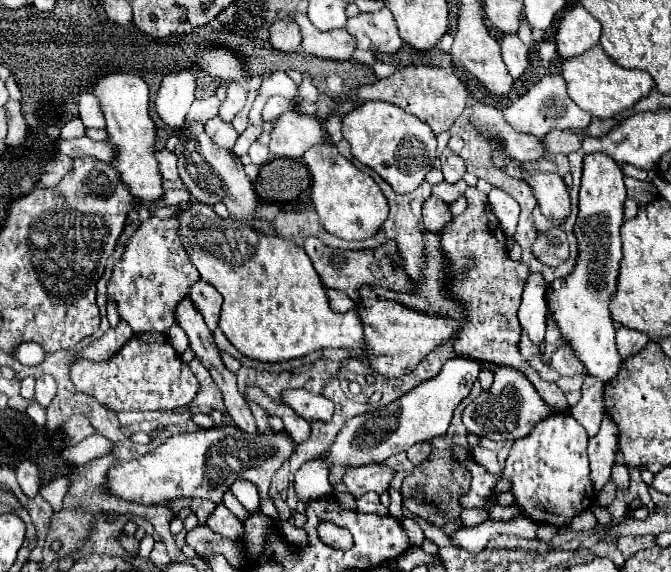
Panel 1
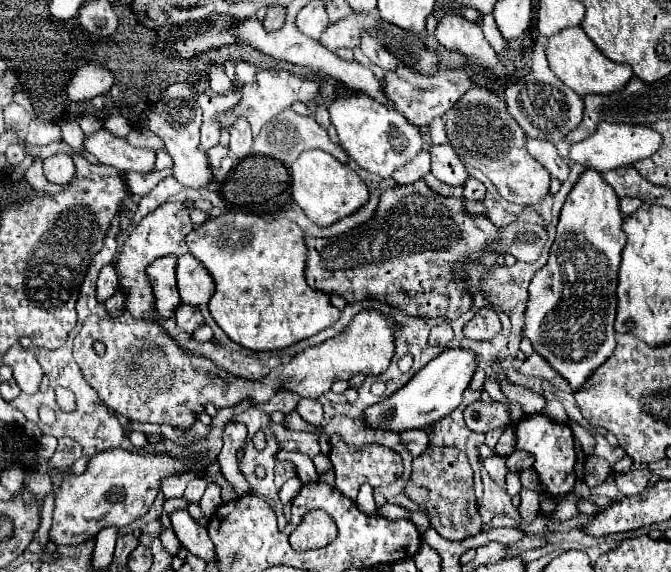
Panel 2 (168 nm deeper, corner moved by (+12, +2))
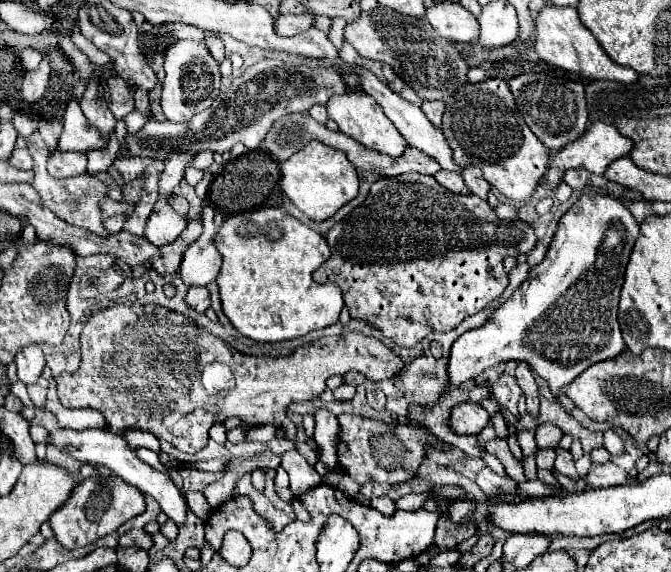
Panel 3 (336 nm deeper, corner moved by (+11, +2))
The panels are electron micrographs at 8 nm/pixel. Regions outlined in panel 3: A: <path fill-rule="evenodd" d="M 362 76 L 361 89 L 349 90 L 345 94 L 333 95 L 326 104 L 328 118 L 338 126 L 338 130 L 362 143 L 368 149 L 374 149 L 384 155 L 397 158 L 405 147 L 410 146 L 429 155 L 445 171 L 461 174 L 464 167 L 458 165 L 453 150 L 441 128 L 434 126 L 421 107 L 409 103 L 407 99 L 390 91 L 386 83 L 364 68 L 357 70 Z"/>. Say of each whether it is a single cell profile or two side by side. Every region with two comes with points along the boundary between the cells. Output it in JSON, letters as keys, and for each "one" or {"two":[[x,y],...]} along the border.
{"A":{"two":[[360,89],[374,98],[408,145]]}}

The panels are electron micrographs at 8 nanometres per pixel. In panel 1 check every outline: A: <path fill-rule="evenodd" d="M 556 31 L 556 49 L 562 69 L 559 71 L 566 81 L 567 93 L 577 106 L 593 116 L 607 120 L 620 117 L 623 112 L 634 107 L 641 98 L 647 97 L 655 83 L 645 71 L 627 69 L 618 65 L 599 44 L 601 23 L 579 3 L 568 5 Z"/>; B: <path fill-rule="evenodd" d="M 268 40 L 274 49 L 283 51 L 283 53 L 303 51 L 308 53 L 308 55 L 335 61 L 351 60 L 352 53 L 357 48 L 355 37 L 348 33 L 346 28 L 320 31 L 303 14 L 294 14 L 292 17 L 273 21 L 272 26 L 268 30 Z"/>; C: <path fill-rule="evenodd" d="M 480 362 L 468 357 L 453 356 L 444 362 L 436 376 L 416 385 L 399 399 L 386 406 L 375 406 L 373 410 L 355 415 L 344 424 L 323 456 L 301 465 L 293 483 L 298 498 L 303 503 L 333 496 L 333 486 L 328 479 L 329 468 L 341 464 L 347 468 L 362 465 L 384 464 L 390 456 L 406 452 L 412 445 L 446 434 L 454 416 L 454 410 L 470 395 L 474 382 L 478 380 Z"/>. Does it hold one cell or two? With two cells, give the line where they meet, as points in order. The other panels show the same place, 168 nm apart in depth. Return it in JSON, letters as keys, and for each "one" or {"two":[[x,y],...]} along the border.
{"A":{"two":[[598,44],[594,44],[576,56],[560,59]]},"B":{"two":[[292,17],[292,20],[298,26],[301,36],[300,50]]},"C":"one"}

